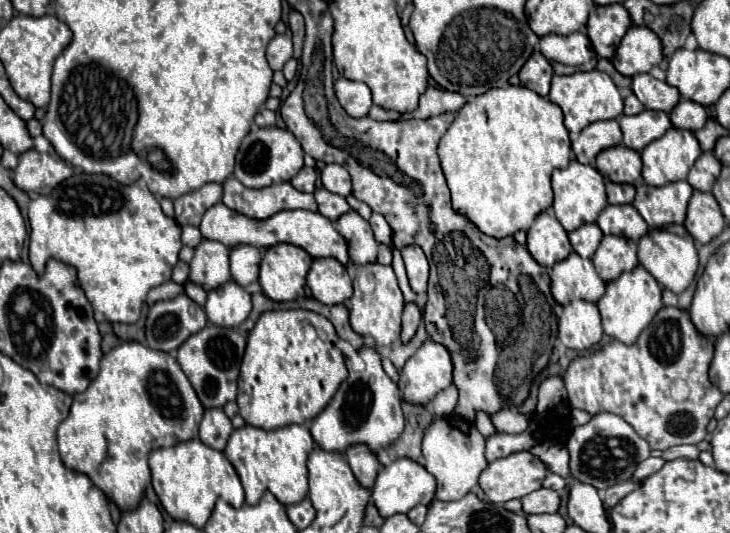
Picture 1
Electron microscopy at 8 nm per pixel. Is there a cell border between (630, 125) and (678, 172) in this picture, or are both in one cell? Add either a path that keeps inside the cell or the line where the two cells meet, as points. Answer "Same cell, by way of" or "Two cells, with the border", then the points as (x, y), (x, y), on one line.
Two cells, with the border (640, 151), (643, 151), (645, 146), (663, 136), (672, 127)

